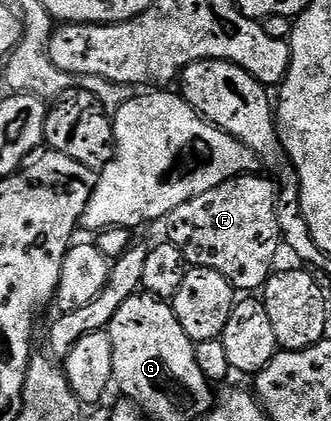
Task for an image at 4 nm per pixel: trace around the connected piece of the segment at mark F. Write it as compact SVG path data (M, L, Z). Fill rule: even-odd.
M266 175L234 176L229 182L221 182L221 186L213 186L213 190L205 190L205 194L197 194L197 198L185 202L185 206L177 206L177 210L171 212L170 243L178 246L188 265L217 270L240 293L254 293L251 292L254 288L255 291L262 289L267 283L276 267L275 255L278 254L279 248L281 249L276 203L276 185Z

